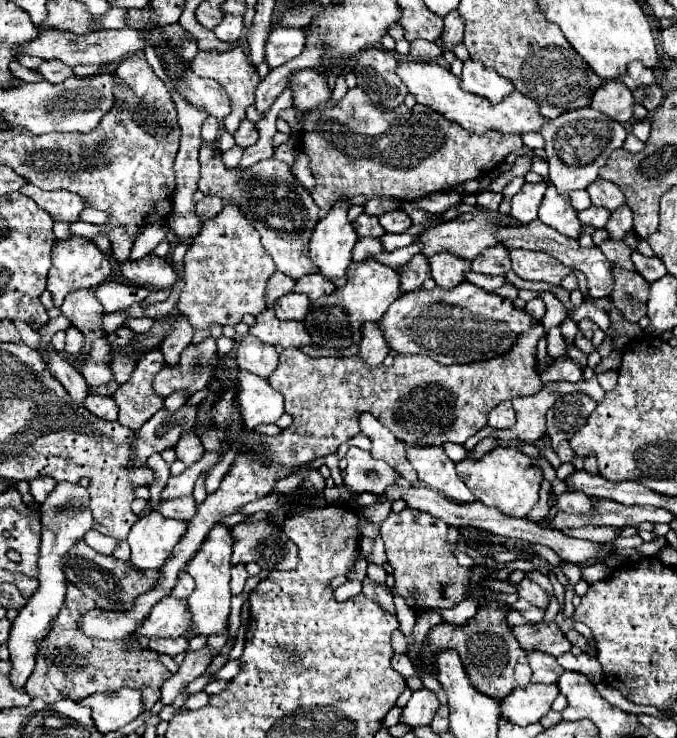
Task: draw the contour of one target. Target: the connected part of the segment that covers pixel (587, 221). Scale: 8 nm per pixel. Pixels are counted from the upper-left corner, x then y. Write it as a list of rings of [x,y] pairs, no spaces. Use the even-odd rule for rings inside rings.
[[[591,206],[583,212],[579,212],[581,224],[583,226],[593,226],[593,228],[605,228],[609,216],[611,216],[611,212],[607,208],[597,208],[597,206]]]

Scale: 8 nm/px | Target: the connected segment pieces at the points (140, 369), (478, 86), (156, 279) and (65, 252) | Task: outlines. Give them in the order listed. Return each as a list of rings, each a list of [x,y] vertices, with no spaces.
[[[151,350],[147,354],[143,354],[139,360],[137,360],[137,366],[131,374],[131,378],[121,384],[117,388],[117,392],[113,394],[113,400],[117,402],[119,406],[119,422],[131,430],[139,430],[157,410],[163,408],[163,398],[153,390],[153,376],[165,366],[163,362],[163,356],[159,350]]]
[[[465,60],[463,72],[461,72],[461,88],[471,94],[485,96],[491,102],[501,102],[503,96],[513,92],[513,84],[505,78],[501,78],[495,70],[483,68],[481,62]]]
[[[147,254],[139,260],[127,260],[121,266],[121,274],[135,284],[141,284],[149,290],[165,290],[173,288],[177,274],[171,268],[171,264],[165,258],[157,258],[153,254]]]
[[[69,236],[67,240],[57,240],[51,250],[51,262],[53,268],[47,274],[47,290],[51,292],[53,304],[57,308],[61,307],[63,298],[69,292],[81,288],[95,288],[103,284],[111,274],[107,256],[89,238],[81,238],[81,236]]]

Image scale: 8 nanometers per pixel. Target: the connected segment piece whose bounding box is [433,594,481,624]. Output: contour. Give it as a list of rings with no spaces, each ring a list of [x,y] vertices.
[[[471,594],[471,596],[465,598],[457,608],[445,610],[433,609],[433,611],[439,612],[439,614],[443,616],[443,620],[449,622],[449,624],[465,624],[469,618],[475,616],[477,606],[479,606],[479,600],[481,600],[479,594]]]

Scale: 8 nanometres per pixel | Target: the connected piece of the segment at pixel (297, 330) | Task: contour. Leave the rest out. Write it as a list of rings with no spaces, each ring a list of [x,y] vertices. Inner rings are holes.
[[[273,308],[263,310],[259,316],[255,316],[255,326],[249,328],[251,336],[257,336],[261,342],[271,344],[271,346],[281,346],[281,348],[289,348],[289,346],[313,346],[313,342],[309,340],[309,332],[305,332],[305,326],[297,320],[277,320]]]

